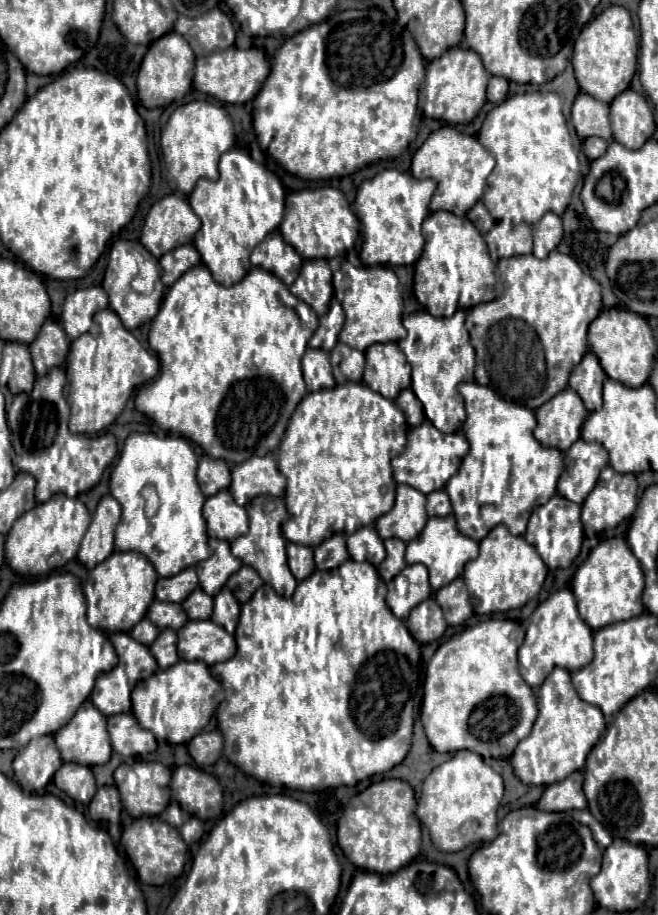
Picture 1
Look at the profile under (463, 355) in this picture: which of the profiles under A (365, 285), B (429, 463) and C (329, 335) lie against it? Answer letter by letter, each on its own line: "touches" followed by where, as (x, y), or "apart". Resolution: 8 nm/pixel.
A: touches (403, 328)
B: touches (438, 429)
C: apart

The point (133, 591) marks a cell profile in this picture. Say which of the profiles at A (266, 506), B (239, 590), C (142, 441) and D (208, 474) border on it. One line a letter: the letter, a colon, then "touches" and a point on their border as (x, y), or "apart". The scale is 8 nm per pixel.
A: apart
B: apart
C: touches (143, 556)
D: apart

